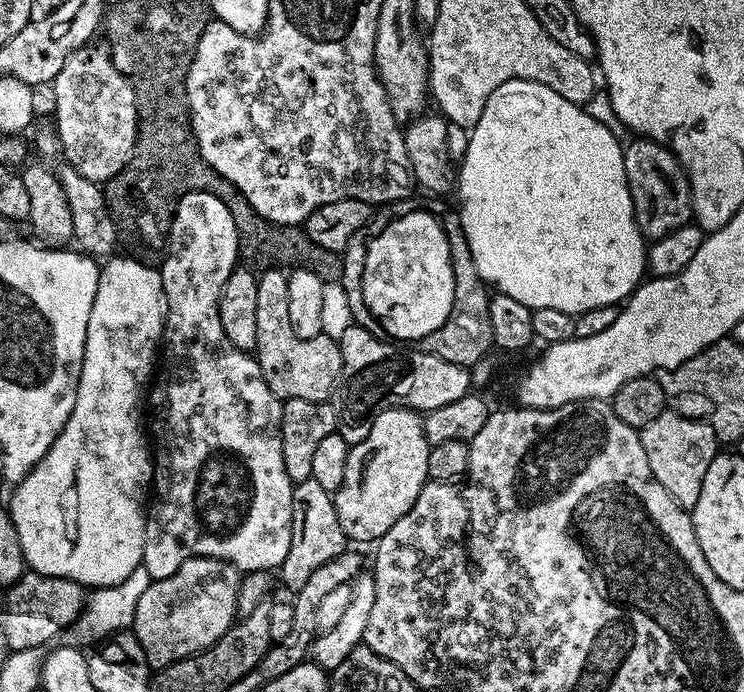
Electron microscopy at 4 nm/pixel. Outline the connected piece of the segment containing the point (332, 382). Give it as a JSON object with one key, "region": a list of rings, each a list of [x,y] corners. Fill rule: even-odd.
{"region":[[[268,266],[256,277],[258,282],[258,342],[255,357],[266,378],[266,386],[282,402],[302,398],[306,402],[327,401],[333,395],[342,370],[340,345],[326,335],[309,340],[298,338],[290,324],[287,280],[289,273],[283,268]]]}

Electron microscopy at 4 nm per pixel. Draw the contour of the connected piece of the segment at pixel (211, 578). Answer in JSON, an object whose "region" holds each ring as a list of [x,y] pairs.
{"region":[[[195,556],[170,578],[154,580],[138,598],[138,610],[134,610],[131,632],[136,635],[146,654],[146,662],[159,670],[187,656],[205,652],[218,642],[237,623],[236,602],[242,573],[225,560]]]}

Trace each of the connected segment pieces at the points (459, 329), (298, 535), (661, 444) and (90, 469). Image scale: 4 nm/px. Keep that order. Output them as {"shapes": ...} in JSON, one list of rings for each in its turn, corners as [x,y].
{"shapes":[[[[448,210],[442,216],[444,232],[448,236],[451,250],[451,265],[454,266],[456,305],[452,308],[452,316],[434,334],[430,334],[420,342],[421,351],[432,353],[443,361],[452,362],[470,368],[489,355],[488,348],[493,347],[492,327],[490,326],[490,310],[488,301],[490,290],[486,285],[470,254],[470,246],[464,237],[459,211]]],[[[303,480],[292,489],[292,541],[290,554],[281,562],[278,569],[278,580],[295,594],[313,576],[318,566],[330,562],[330,558],[338,558],[338,554],[346,551],[346,537],[342,526],[338,523],[338,510],[333,493],[328,492],[317,480]]],[[[666,410],[650,422],[650,426],[639,429],[642,450],[646,450],[646,458],[650,462],[650,470],[658,482],[662,482],[662,487],[674,502],[678,502],[680,507],[691,510],[698,502],[698,493],[702,491],[702,478],[706,478],[706,470],[710,462],[716,457],[718,451],[718,441],[714,430],[705,420],[692,420],[688,416],[683,416],[677,412]]],[[[113,255],[103,261],[98,278],[98,294],[94,294],[94,306],[90,306],[90,322],[86,326],[86,342],[84,343],[84,357],[82,358],[82,374],[78,386],[78,398],[74,402],[74,410],[58,438],[46,450],[46,454],[22,478],[19,484],[11,489],[12,504],[7,505],[8,513],[12,515],[14,530],[18,530],[18,542],[22,542],[22,554],[24,563],[29,569],[38,574],[46,574],[54,578],[70,578],[74,582],[83,584],[85,589],[95,590],[97,588],[109,588],[115,584],[126,582],[130,573],[135,568],[141,567],[144,562],[144,539],[146,530],[144,522],[146,519],[146,497],[150,492],[150,485],[154,480],[154,456],[150,451],[150,440],[146,435],[146,428],[140,425],[140,403],[145,403],[146,389],[154,376],[154,365],[158,360],[158,349],[162,344],[164,334],[164,318],[166,309],[164,307],[164,286],[160,277],[161,269],[156,266],[143,264],[131,255]]]]}

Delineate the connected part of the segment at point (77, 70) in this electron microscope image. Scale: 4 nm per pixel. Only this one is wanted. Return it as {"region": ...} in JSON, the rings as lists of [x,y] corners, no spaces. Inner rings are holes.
{"region":[[[85,46],[74,50],[62,62],[62,70],[58,70],[55,80],[50,85],[52,96],[56,99],[56,125],[54,131],[58,137],[59,147],[64,148],[67,167],[78,170],[82,178],[90,178],[94,183],[103,185],[114,178],[118,170],[130,162],[136,145],[136,130],[140,119],[136,113],[136,95],[132,89],[132,81],[114,66],[112,53],[107,47],[92,48]]]}

